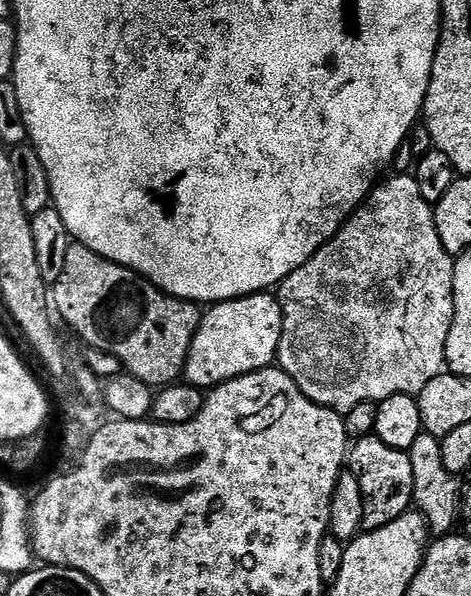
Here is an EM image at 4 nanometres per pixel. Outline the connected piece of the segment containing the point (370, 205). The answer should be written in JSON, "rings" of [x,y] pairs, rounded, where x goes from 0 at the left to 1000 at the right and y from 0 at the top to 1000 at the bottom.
{"rings":[[[868,292],[822,300],[803,305],[792,322],[760,347],[756,357],[715,386],[709,401],[696,401],[641,448],[626,451],[626,458],[618,458],[592,478],[592,500],[601,518],[601,565],[592,572],[586,614],[614,628],[618,639],[626,639],[626,646],[635,646],[635,653],[652,668],[669,673],[679,683],[701,683],[705,690],[730,693],[754,686],[754,680],[803,678],[822,666],[841,663],[883,666],[924,631],[947,621],[949,559],[958,559],[958,539],[962,537],[962,445],[966,435],[953,426],[941,404],[932,404],[932,391],[919,369],[921,349],[907,337],[898,337],[883,299]]]}

